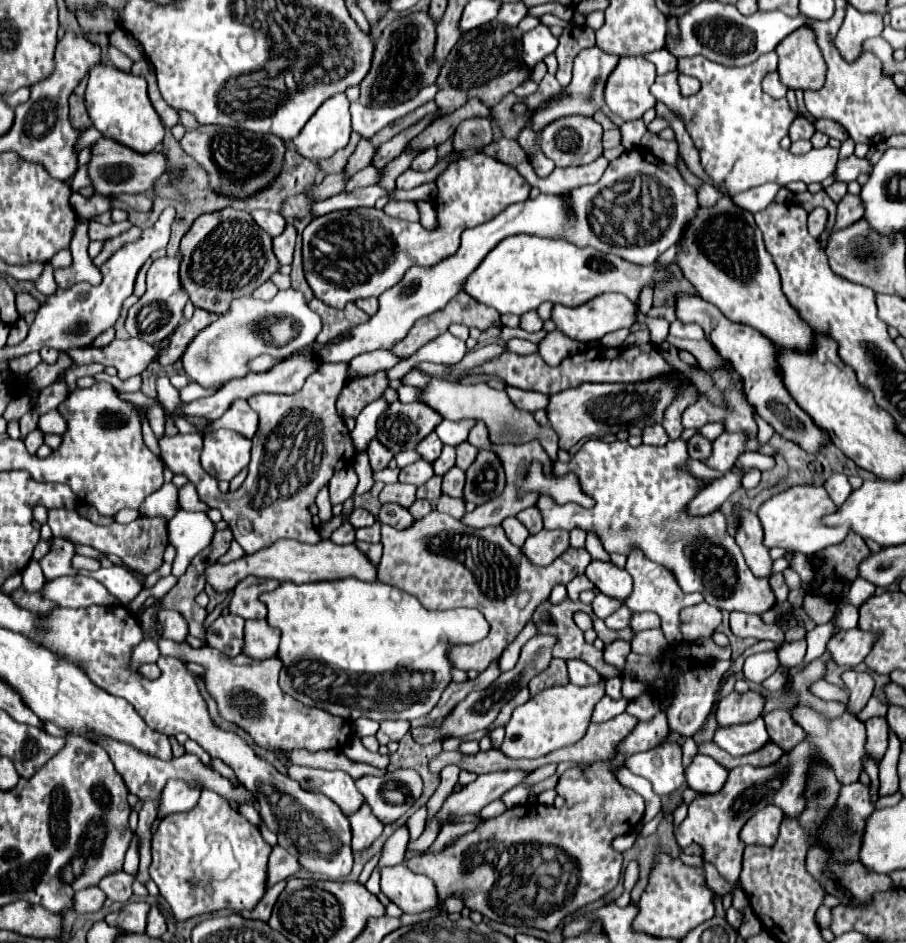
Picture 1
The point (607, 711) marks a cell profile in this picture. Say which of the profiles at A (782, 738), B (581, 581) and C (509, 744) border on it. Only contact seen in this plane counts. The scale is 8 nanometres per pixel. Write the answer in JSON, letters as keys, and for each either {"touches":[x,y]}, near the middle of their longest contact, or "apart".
{"A":"apart","B":"apart","C":{"touches":[594,706]}}

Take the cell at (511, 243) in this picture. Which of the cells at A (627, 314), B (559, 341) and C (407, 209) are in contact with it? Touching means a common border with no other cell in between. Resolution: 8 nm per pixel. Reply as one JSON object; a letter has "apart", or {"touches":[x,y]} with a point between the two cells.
{"A":{"touches":[598,296]},"B":"apart","C":"apart"}

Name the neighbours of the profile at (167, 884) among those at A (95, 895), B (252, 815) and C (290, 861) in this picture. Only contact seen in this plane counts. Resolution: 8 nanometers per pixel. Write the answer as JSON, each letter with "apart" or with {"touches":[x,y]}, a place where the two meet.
{"A":"apart","B":{"touches":[247,818]},"C":{"touches":[267,865]}}

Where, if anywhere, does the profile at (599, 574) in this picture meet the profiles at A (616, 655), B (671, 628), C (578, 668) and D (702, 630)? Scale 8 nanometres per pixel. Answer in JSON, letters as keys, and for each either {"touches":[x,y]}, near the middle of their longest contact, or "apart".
{"A":"apart","B":{"touches":[632,584]},"C":"apart","D":"apart"}

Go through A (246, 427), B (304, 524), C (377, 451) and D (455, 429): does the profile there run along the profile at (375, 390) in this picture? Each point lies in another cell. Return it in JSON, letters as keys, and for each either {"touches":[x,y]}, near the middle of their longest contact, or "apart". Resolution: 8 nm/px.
{"A":"apart","B":{"touches":[336,402]},"C":"apart","D":"apart"}

